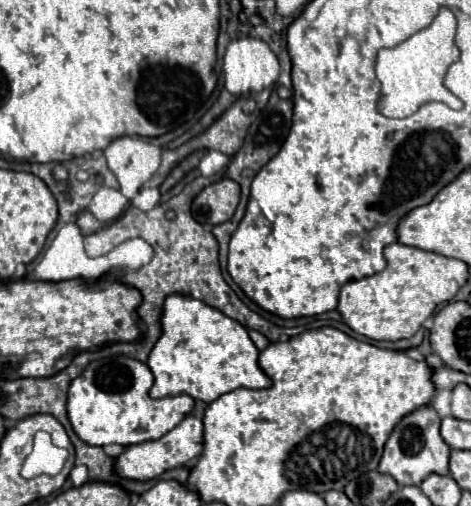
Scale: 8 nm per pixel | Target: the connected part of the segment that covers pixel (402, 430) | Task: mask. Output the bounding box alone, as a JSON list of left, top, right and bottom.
[377,404,451,486]

